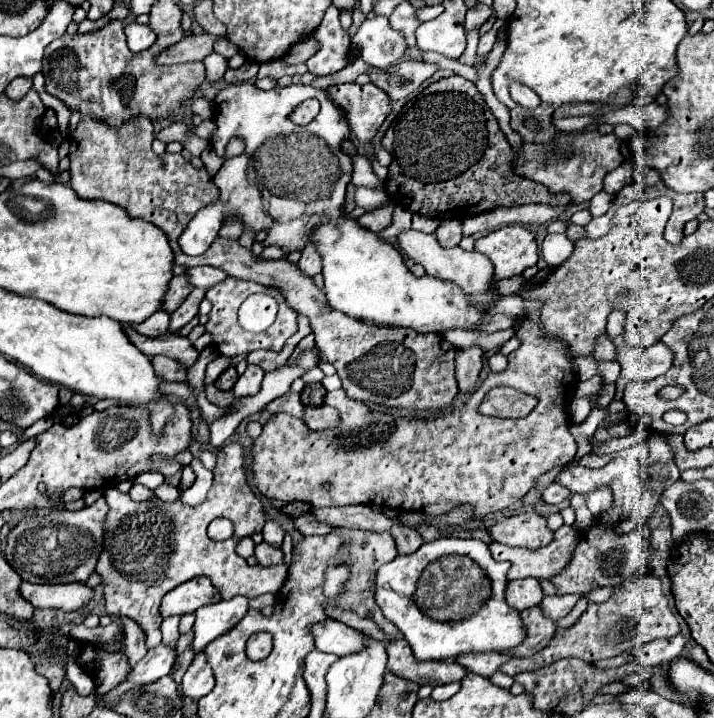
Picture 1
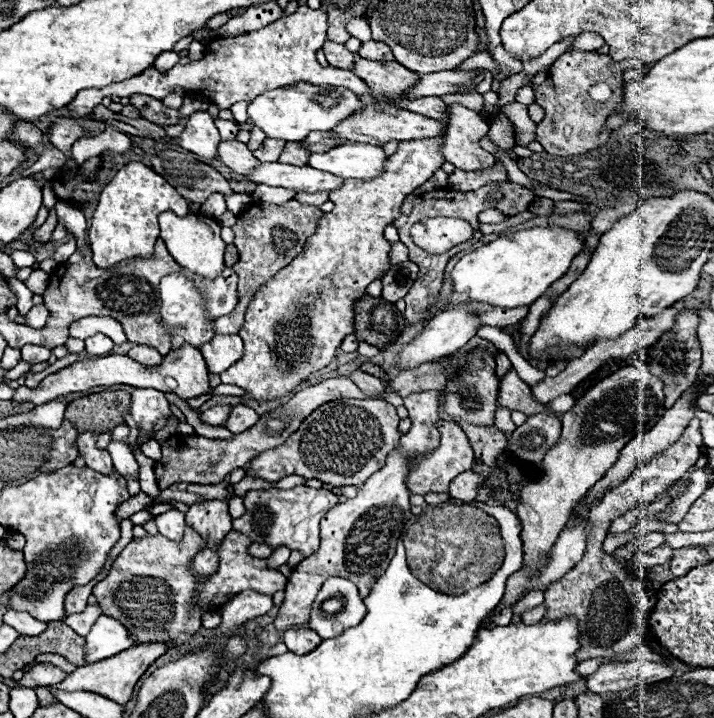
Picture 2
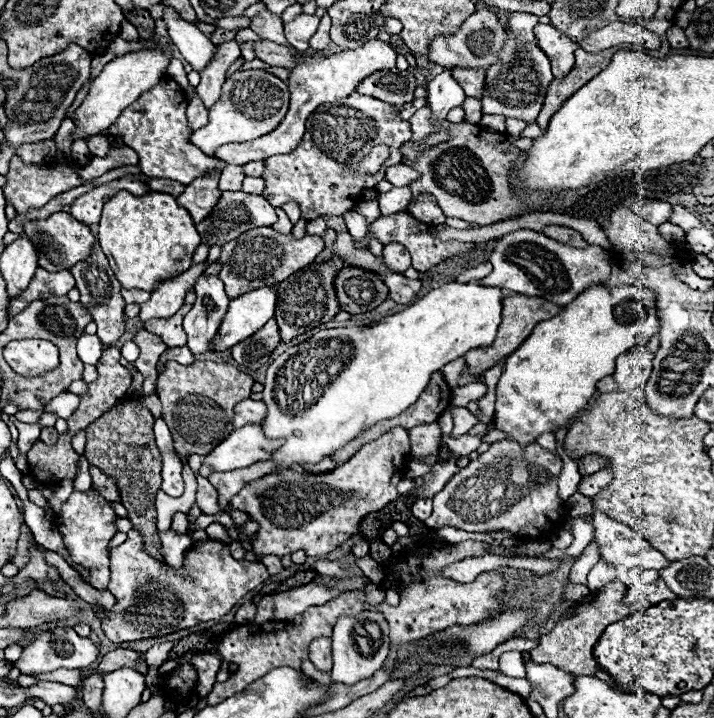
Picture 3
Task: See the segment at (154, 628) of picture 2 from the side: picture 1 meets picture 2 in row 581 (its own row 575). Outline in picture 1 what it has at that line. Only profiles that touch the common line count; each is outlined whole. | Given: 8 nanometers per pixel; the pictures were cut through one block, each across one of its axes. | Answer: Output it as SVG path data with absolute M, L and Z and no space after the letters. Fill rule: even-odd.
M232 442L222 448L214 468L214 484L208 492L208 500L198 506L184 506L180 500L168 504L158 498L146 502L134 502L128 494L116 488L104 490L104 498L110 504L108 520L104 524L106 544L100 554L96 572L104 578L104 600L106 612L112 616L126 616L138 622L146 634L146 648L154 648L162 642L160 634L160 602L178 584L192 580L196 576L208 576L212 584L220 590L222 598L234 598L238 594L248 598L258 598L260 594L276 594L286 582L288 566L248 566L234 548L240 536L252 536L262 530L266 522L264 502L248 484L244 470L244 448ZM226 516L234 524L234 538L216 542L206 534L208 524L214 518Z

